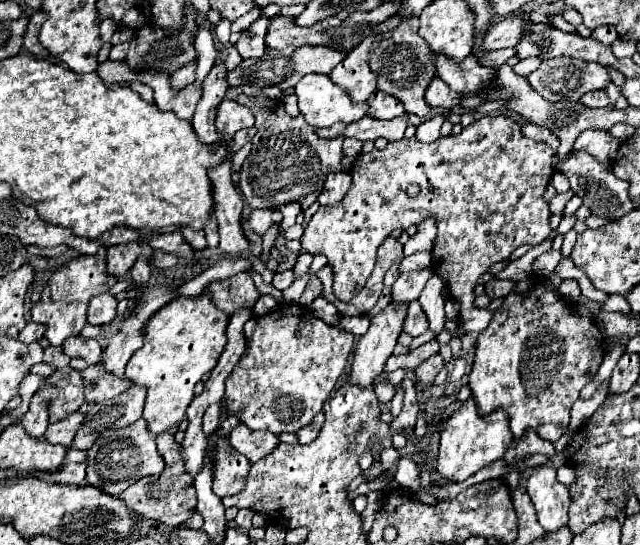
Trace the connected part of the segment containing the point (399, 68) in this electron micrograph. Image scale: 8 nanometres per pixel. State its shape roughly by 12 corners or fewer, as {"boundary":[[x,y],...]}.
{"boundary":[[405,19],[371,47],[377,89],[425,117],[433,51]]}

